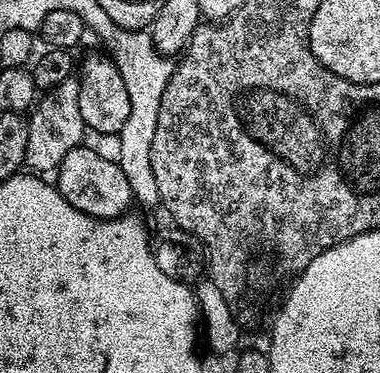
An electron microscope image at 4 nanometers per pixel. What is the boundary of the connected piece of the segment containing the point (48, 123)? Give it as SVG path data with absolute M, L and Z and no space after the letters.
M72 75L56 87L45 90L37 98L33 109L28 113L28 151L25 168L38 175L50 175L57 170L59 163L68 151L83 144L88 130L84 119L80 119L80 87L78 77Z

